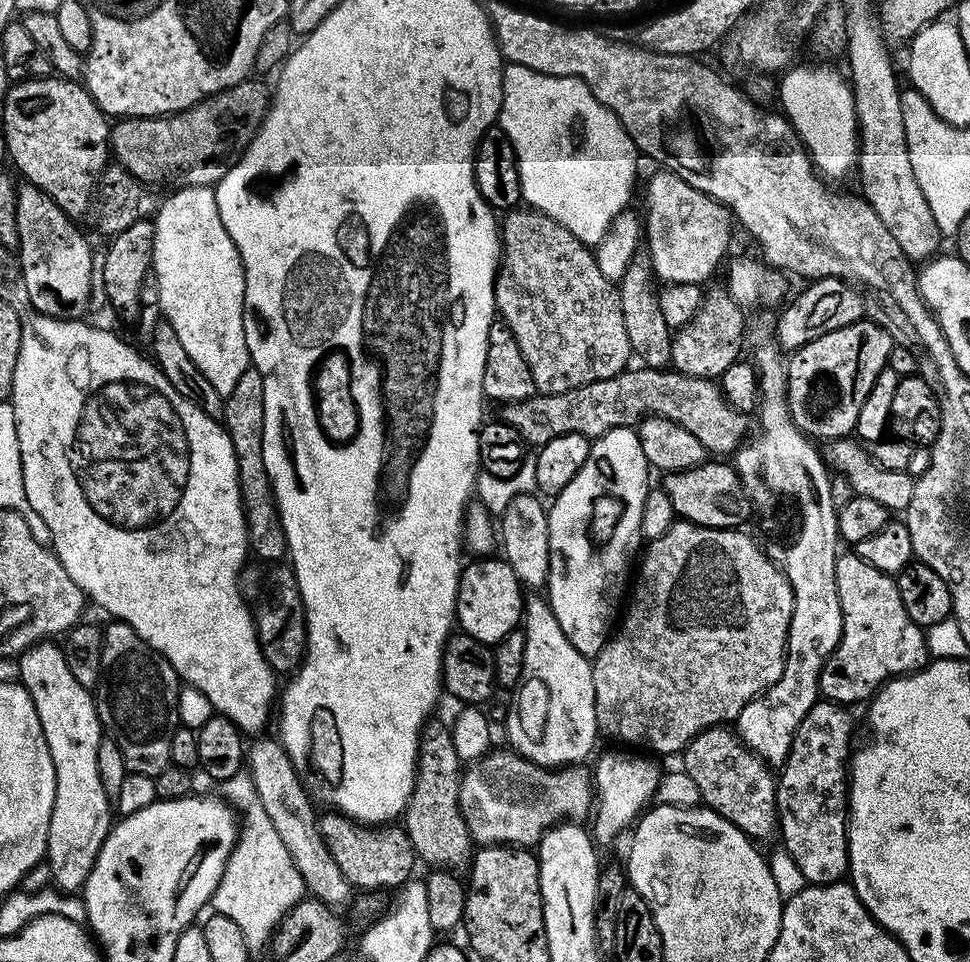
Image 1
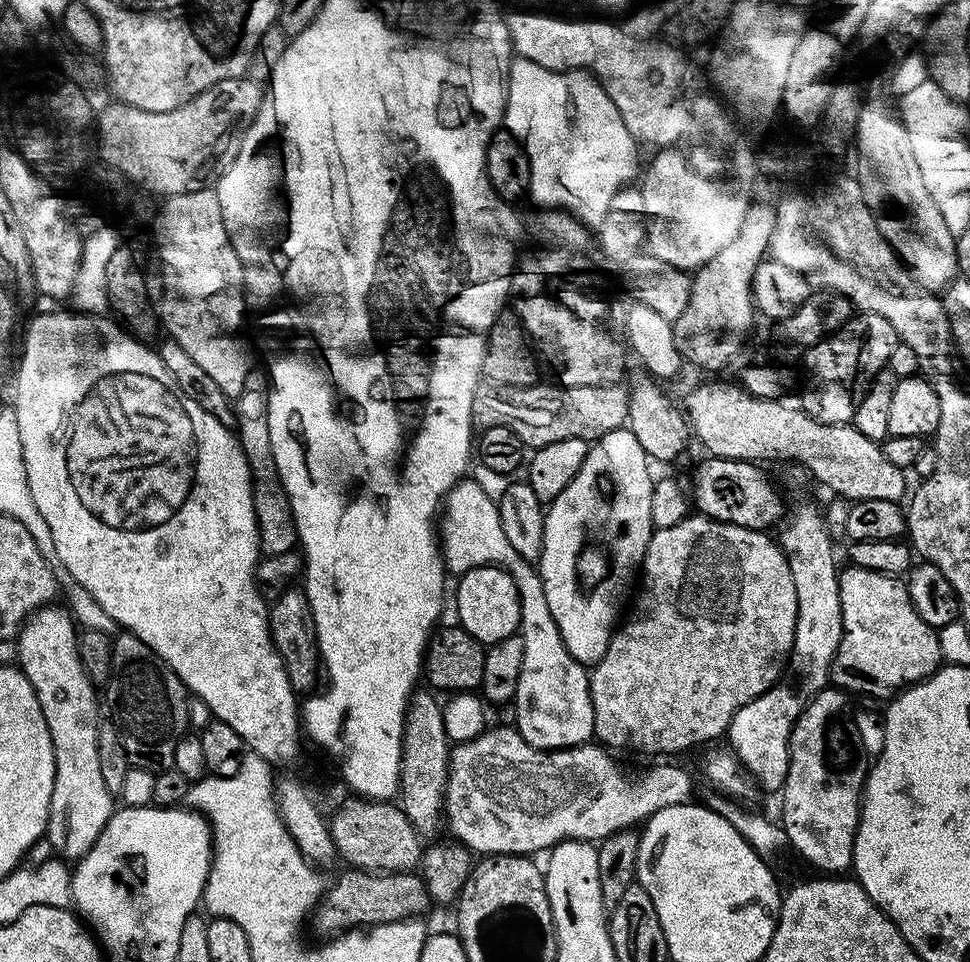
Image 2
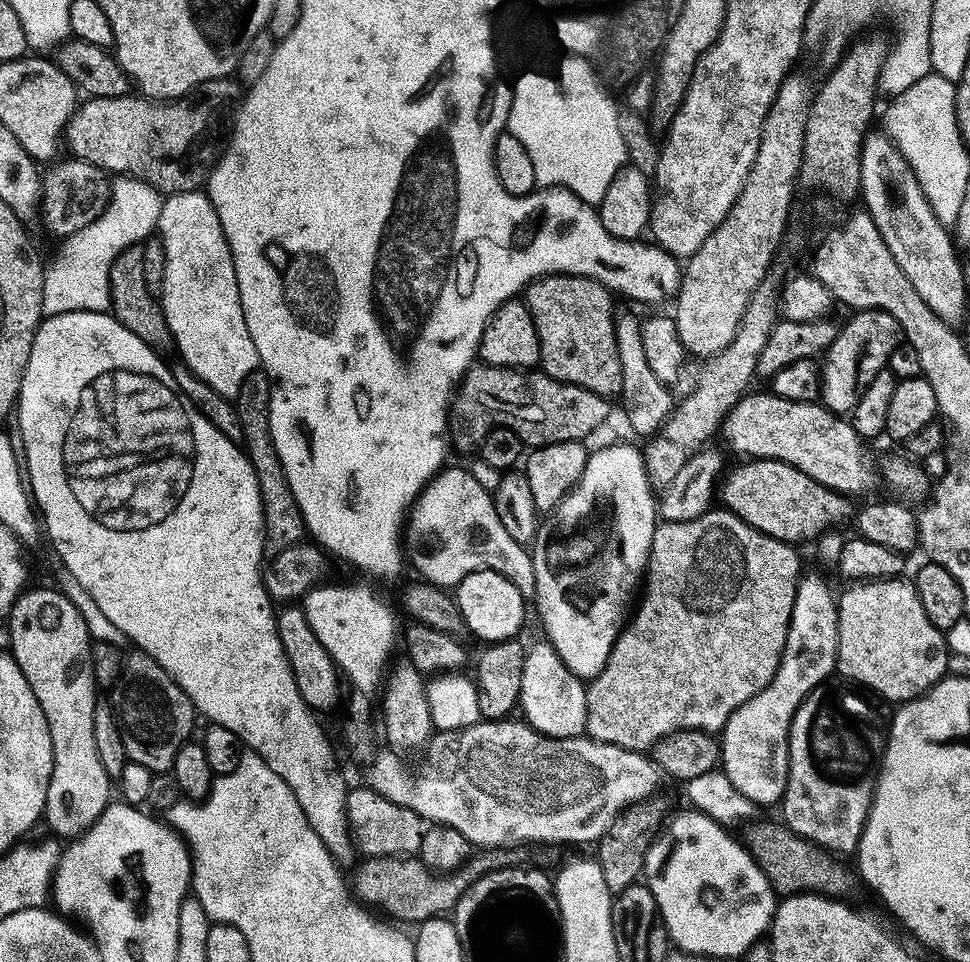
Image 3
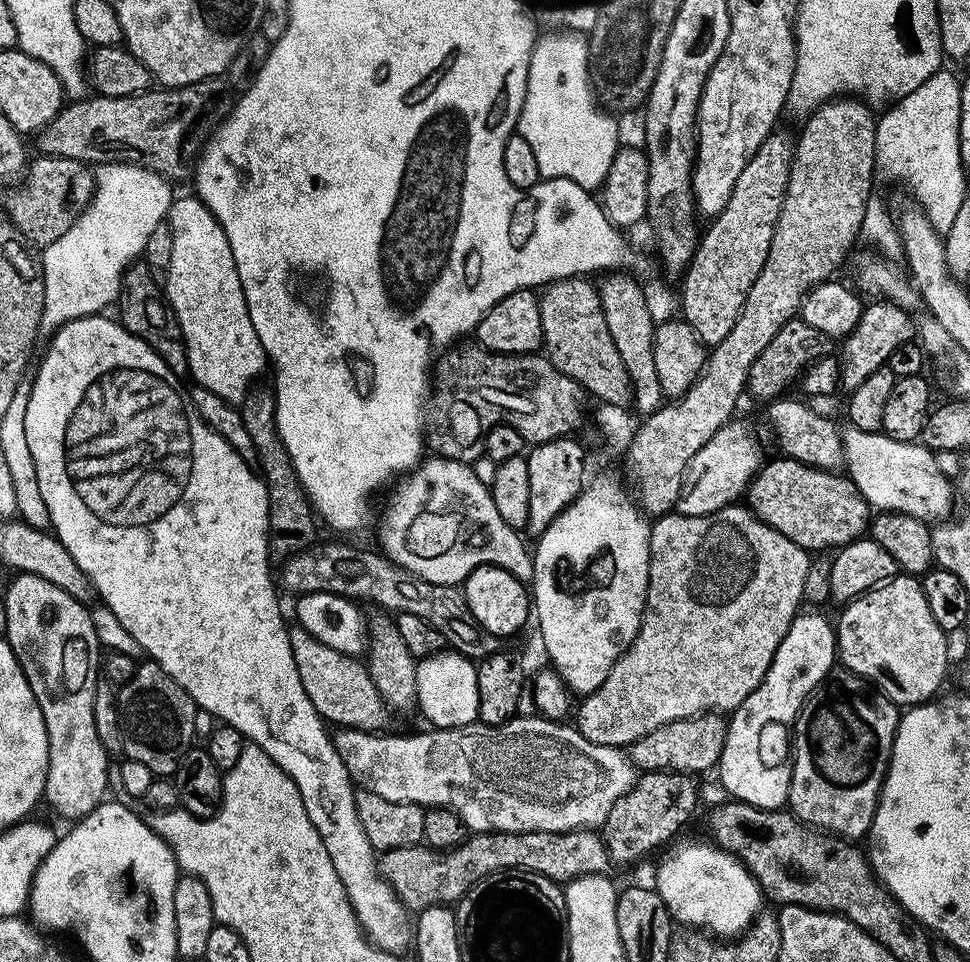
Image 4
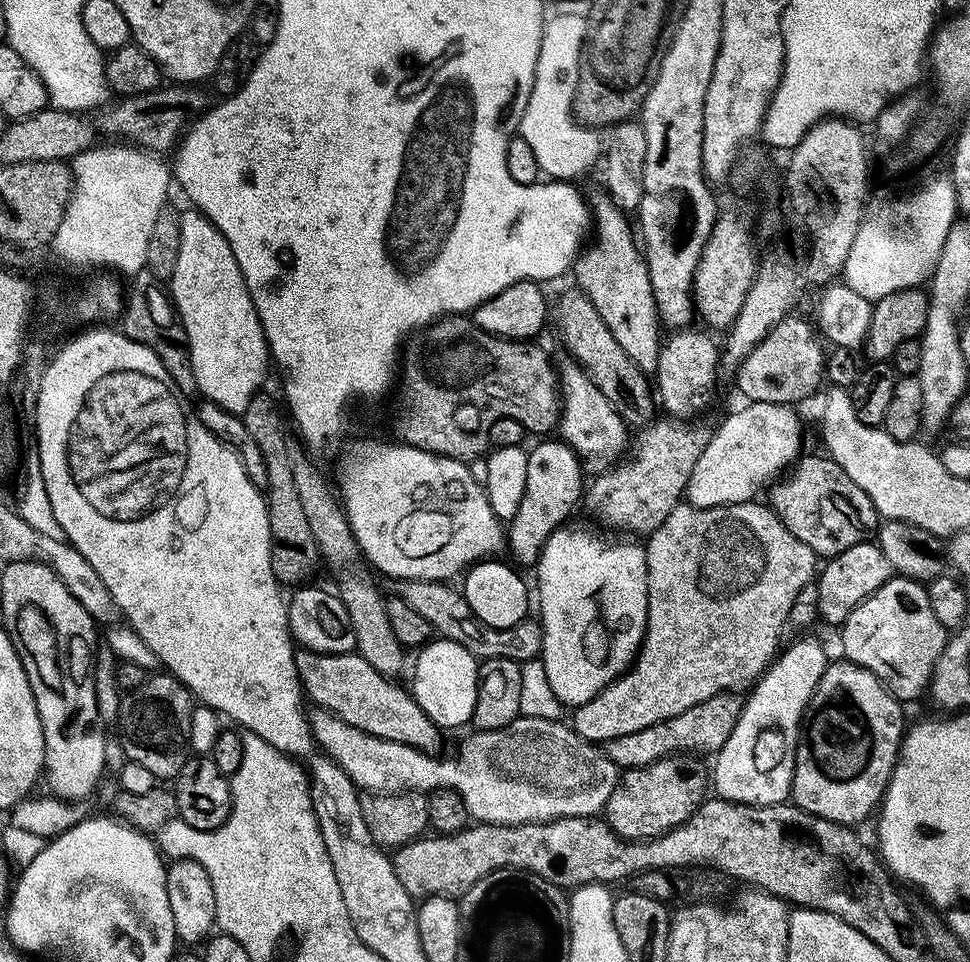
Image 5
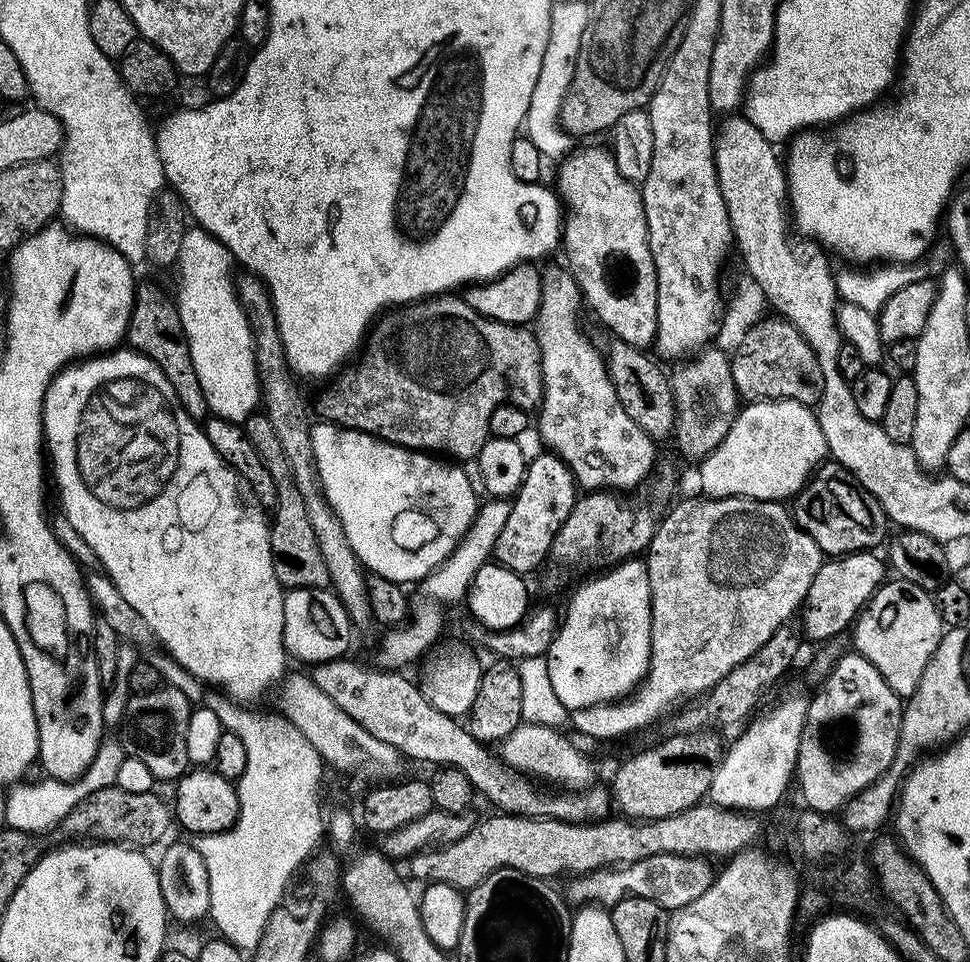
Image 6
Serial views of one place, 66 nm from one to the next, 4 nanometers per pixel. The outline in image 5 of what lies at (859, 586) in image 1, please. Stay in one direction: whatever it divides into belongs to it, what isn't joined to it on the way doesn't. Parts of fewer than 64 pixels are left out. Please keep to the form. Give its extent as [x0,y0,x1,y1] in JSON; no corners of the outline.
[839,575,946,702]

